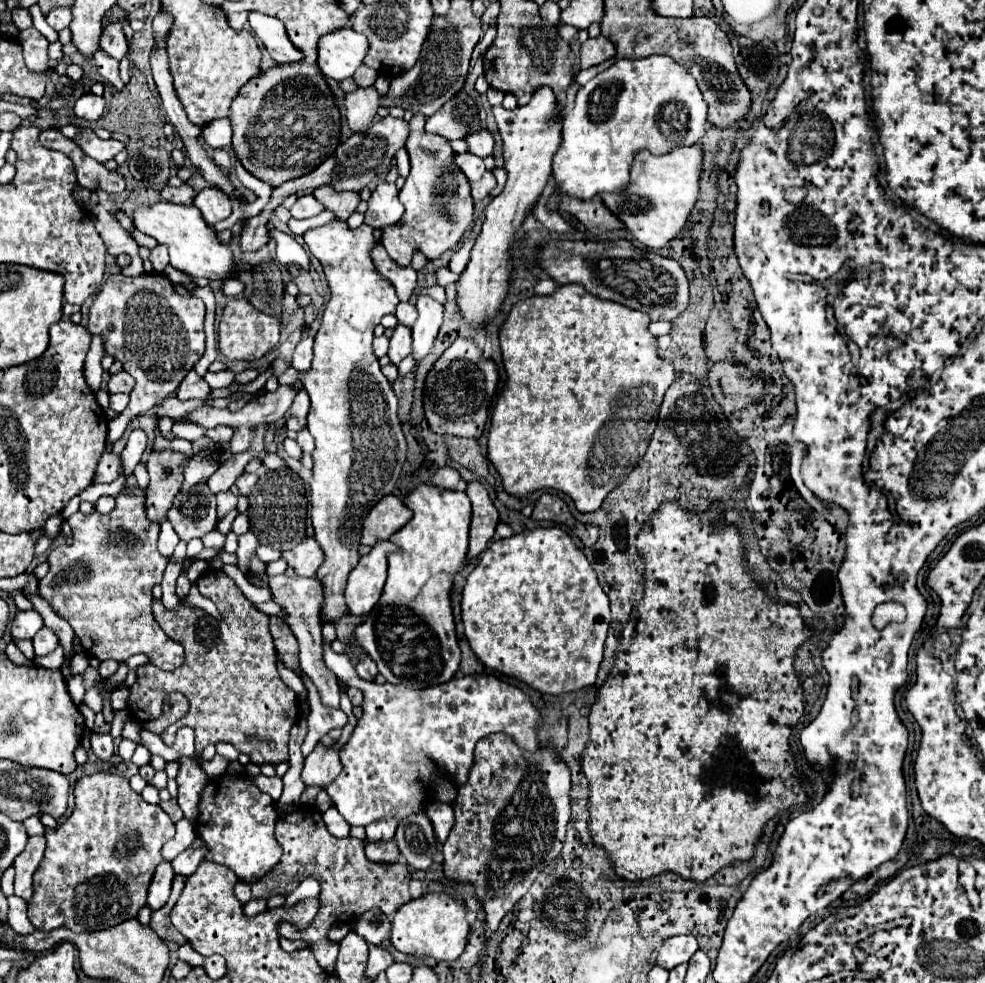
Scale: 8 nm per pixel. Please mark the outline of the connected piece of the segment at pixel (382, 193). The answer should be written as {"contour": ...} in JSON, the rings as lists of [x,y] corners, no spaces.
{"contour":[[[381,181],[369,199],[369,209],[365,213],[365,223],[377,229],[393,225],[403,217],[403,205],[399,203],[399,191],[395,183]]]}

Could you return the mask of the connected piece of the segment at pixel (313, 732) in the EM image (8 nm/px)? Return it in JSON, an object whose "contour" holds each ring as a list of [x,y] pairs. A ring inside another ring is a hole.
{"contour":[[[299,671],[299,677],[301,677],[301,681],[307,689],[307,699],[309,699],[309,705],[311,705],[311,713],[307,717],[309,733],[307,733],[307,737],[303,741],[303,747],[301,747],[303,757],[307,757],[317,747],[317,743],[321,741],[323,735],[327,735],[333,727],[343,727],[347,723],[347,715],[341,709],[321,705],[319,691],[315,689],[313,681],[303,671]]]}

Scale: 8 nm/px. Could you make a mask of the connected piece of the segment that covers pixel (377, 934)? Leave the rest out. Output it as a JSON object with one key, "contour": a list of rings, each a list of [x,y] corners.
{"contour":[[[371,909],[369,913],[363,913],[357,921],[355,921],[355,929],[353,929],[357,935],[361,935],[367,945],[379,945],[387,933],[391,931],[391,923],[387,921],[387,915],[377,911],[377,909]]]}

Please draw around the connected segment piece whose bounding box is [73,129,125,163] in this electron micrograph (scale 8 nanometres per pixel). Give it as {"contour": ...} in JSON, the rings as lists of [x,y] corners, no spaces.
{"contour":[[[83,129],[79,135],[73,137],[73,141],[95,161],[99,163],[105,163],[109,159],[113,159],[119,151],[125,149],[125,145],[121,141],[115,141],[115,139],[109,139],[109,141],[103,141],[99,139],[91,129]]]}

